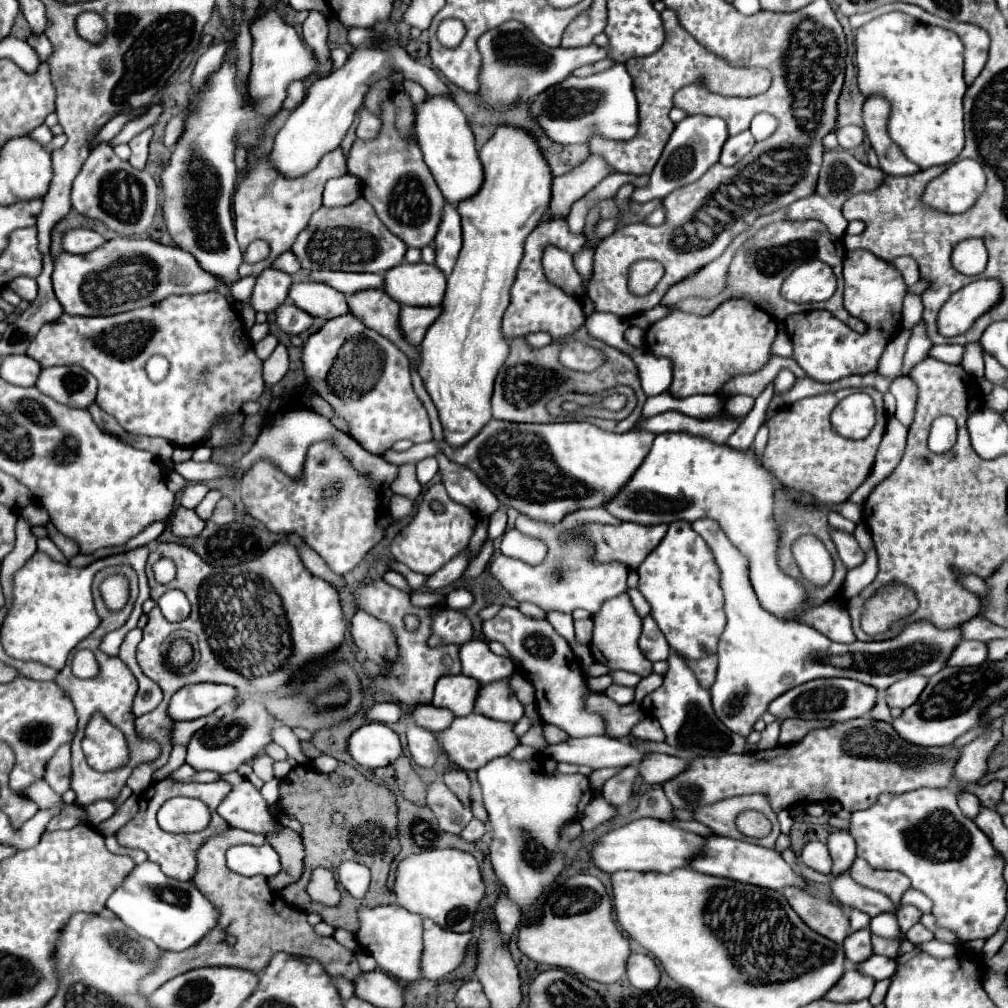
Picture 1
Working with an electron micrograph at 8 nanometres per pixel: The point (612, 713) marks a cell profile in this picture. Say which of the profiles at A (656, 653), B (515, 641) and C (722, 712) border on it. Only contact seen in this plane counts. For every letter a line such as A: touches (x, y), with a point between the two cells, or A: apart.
A: apart
B: touches (595, 711)
C: apart

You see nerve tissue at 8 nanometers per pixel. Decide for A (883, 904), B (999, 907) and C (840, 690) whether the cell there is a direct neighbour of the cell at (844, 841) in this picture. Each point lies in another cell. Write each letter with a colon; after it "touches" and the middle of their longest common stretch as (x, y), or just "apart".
A: touches (840, 874)
B: touches (854, 842)
C: apart

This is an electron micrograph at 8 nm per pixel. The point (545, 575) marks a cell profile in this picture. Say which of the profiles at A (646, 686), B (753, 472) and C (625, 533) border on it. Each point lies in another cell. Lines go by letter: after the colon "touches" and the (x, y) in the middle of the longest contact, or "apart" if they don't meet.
A: apart
B: touches (610, 513)
C: touches (595, 551)

